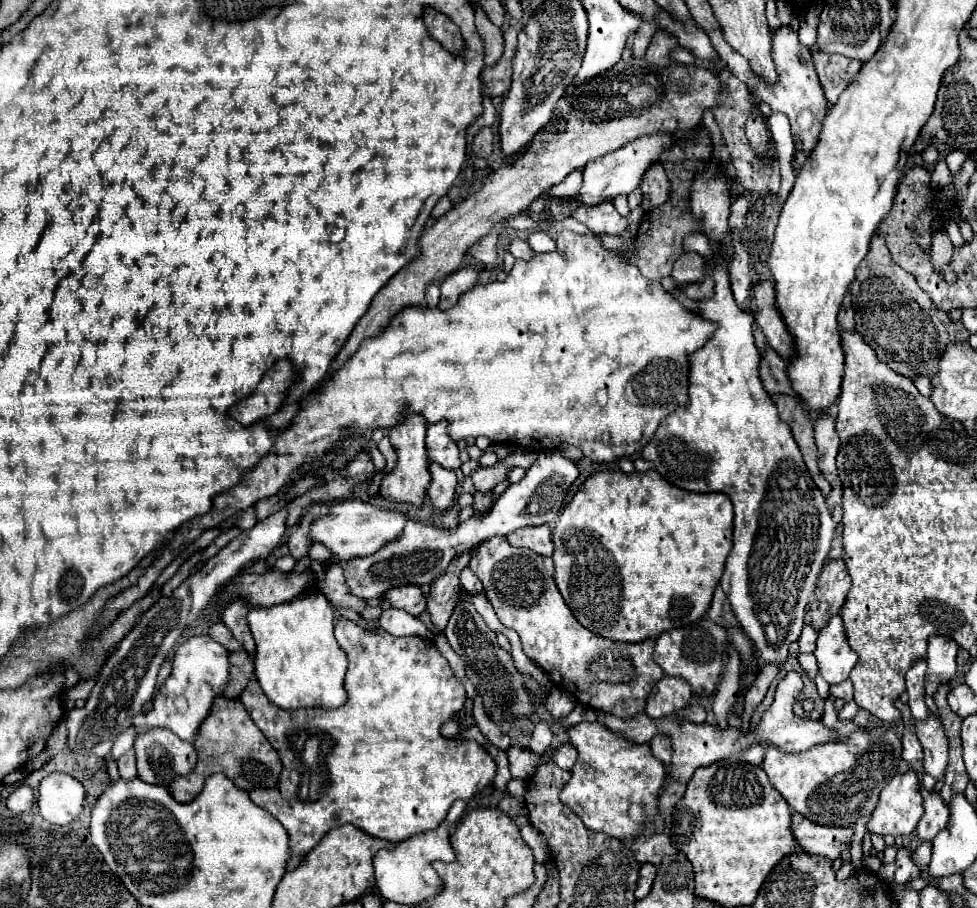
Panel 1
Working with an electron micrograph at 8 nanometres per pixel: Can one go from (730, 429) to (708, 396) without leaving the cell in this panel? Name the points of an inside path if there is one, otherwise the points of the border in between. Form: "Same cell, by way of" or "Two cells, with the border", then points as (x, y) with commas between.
Same cell, by way of (734, 415), (710, 410)

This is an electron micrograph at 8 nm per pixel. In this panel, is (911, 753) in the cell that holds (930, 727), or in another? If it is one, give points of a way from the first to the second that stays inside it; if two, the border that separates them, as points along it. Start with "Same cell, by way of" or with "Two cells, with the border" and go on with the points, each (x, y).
Two cells, with the border (913, 722), (913, 726), (915, 726), (916, 730), (916, 735), (920, 740), (921, 746), (923, 747), (923, 760)

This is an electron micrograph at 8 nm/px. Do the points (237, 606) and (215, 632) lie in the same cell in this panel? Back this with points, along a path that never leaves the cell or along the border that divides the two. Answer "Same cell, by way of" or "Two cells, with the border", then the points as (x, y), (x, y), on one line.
Two cells, with the border (219, 618), (241, 643), (241, 648)

